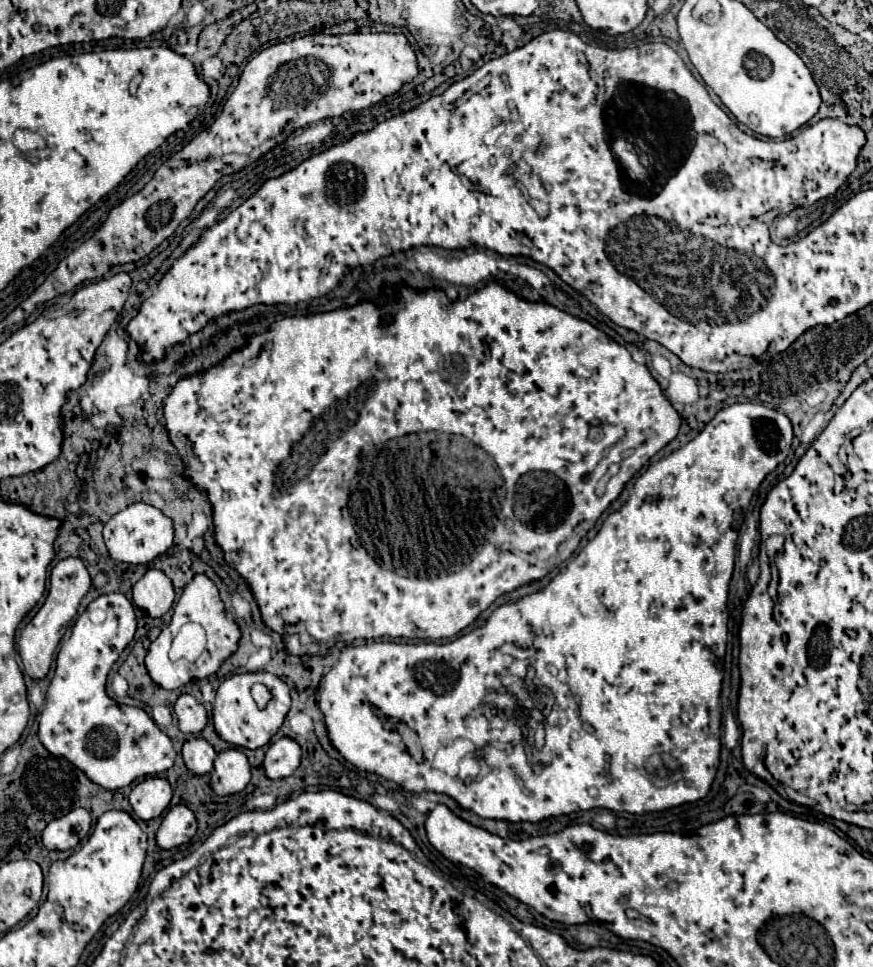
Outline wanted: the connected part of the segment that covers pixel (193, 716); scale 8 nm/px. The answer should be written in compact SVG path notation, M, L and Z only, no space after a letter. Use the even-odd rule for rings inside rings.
M182 694L176 700L174 712L178 716L178 728L184 734L198 734L198 732L202 732L202 728L208 722L206 708L200 702L196 702L196 698L190 694Z

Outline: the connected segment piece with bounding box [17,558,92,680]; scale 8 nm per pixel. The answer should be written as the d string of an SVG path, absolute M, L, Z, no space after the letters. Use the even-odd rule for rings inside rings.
M66 558L60 560L50 574L50 590L46 596L46 602L42 604L42 608L36 612L36 616L22 628L17 641L17 648L22 664L24 664L24 672L34 678L40 680L48 674L54 652L68 628L68 624L74 620L80 600L84 598L84 594L90 590L90 574L86 570L86 566L82 564L80 558Z

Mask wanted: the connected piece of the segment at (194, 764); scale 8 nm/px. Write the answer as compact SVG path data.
M192 738L192 740L186 740L186 742L184 742L182 756L184 756L186 768L188 768L192 774L202 776L202 774L208 774L208 772L212 770L216 752L214 752L214 748L212 748L206 740L202 740L202 738Z

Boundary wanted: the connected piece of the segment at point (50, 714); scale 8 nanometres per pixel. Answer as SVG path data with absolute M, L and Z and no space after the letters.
M102 594L90 602L86 612L74 622L70 638L60 644L54 678L40 714L38 736L50 754L68 758L106 790L118 790L136 778L166 772L176 758L170 738L142 708L116 704L104 688L112 664L132 642L135 632L134 606L124 594Z

